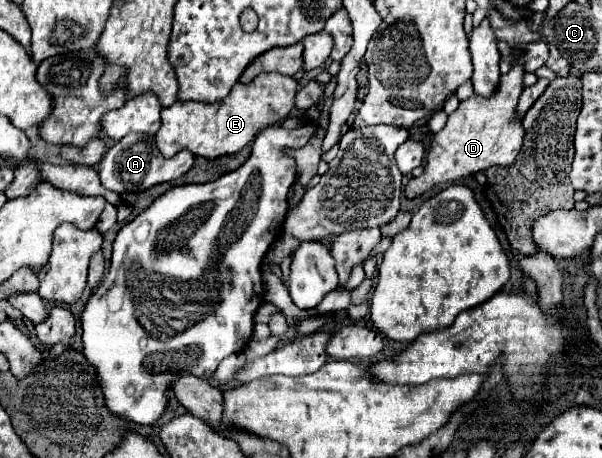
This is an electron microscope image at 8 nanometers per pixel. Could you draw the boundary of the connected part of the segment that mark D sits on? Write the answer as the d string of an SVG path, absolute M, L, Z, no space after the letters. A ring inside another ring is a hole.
M519 53L519 61L515 63L515 67L509 73L501 75L499 89L495 89L495 95L471 95L469 99L459 103L457 111L449 115L447 125L431 139L425 173L409 181L405 189L409 199L429 191L437 183L459 181L463 177L485 171L491 165L511 165L515 161L523 143L523 123L521 119L517 119L517 103L523 93L523 75L523 53Z

